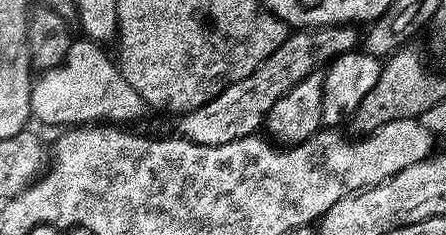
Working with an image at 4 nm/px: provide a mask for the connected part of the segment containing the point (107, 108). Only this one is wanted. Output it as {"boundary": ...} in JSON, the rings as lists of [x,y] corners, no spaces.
{"boundary":[[[79,37],[72,42],[69,53],[63,58],[63,63],[53,69],[42,72],[31,85],[31,113],[43,123],[67,123],[63,125],[95,125],[100,121],[110,121],[115,125],[131,125],[134,119],[139,119],[145,112],[143,98],[125,81],[119,71],[118,62],[102,51],[96,40]]]}

